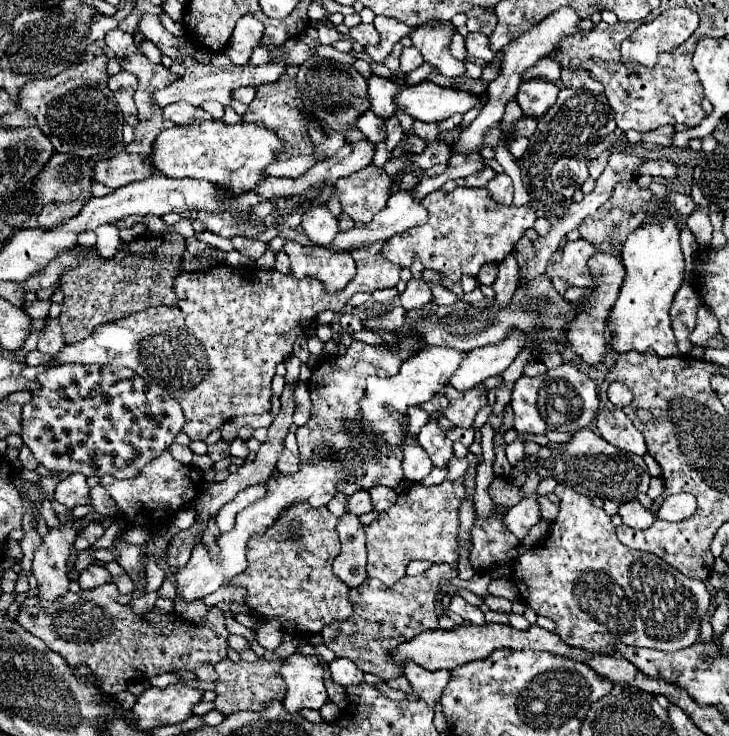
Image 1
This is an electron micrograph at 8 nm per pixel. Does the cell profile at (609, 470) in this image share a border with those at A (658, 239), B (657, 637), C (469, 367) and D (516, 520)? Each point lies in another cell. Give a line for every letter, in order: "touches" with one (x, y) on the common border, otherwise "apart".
A: apart
B: touches (575, 489)
C: apart
D: touches (535, 473)

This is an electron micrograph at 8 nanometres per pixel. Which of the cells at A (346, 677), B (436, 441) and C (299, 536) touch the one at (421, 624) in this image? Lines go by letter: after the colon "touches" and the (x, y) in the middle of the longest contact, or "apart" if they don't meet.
A: touches (352, 662)
B: apart
C: touches (342, 619)

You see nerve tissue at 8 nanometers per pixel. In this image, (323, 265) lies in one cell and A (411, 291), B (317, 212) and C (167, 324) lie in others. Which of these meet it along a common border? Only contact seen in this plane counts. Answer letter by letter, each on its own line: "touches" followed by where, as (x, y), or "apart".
A: apart
B: touches (319, 245)
C: touches (322, 283)

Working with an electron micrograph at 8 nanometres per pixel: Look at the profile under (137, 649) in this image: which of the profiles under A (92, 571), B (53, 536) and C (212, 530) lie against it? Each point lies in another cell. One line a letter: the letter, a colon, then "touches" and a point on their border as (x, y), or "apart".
A: touches (95, 587)
B: touches (55, 599)
C: apart

